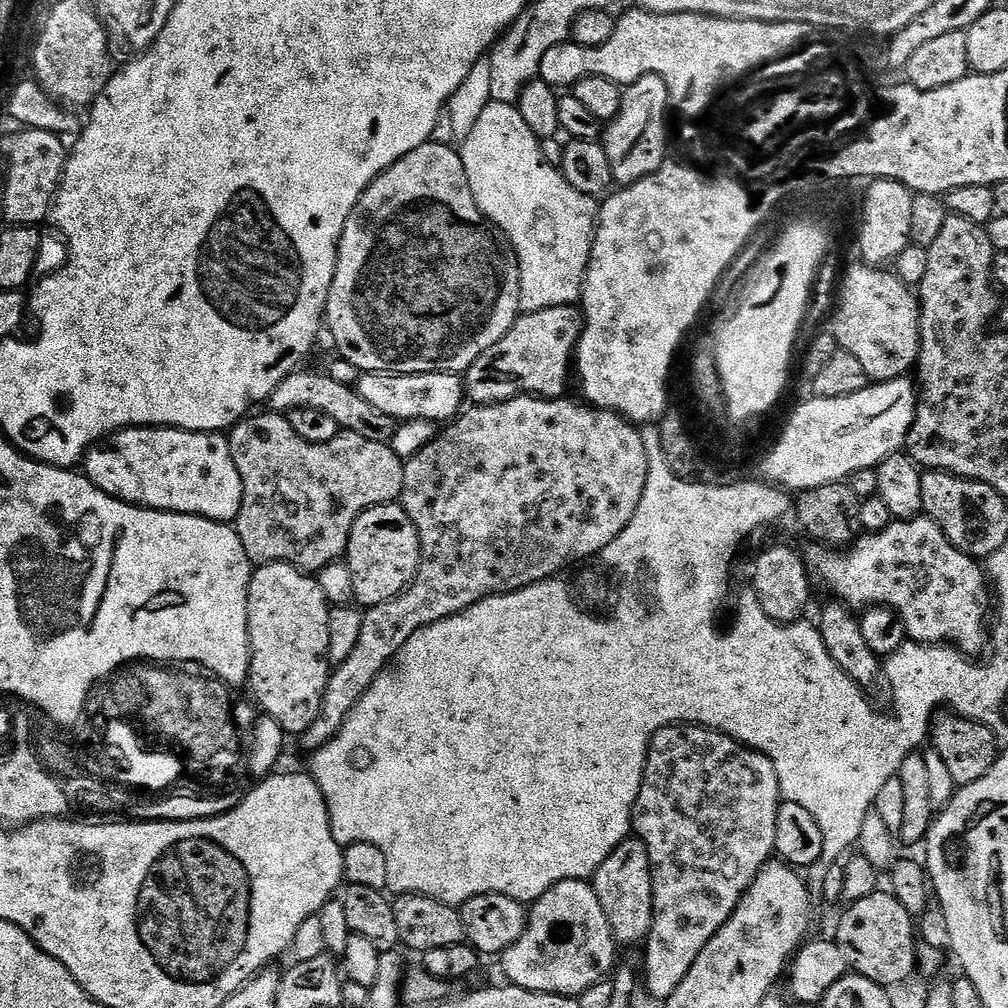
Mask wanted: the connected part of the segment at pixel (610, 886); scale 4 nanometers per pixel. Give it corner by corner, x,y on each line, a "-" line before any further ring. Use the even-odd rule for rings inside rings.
629,838
620,843
606,858
606,862
602,862
590,883
598,894
598,902
602,902
606,922
610,922
610,930
617,945
640,944
644,939
649,939
654,910
652,863
642,841

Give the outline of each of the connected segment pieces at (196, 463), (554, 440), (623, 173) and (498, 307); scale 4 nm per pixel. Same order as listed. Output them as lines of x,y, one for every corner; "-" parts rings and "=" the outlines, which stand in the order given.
137,426
125,428
111,436
99,441
89,448
86,459
82,464
83,471
96,488
101,488
106,494
115,496
117,500
125,500
127,504
134,504
142,508
155,508
158,512
183,512
186,516
203,516
206,520
221,522
235,521
236,515
244,505
244,487
242,478
238,474
238,466
234,466
234,458
230,454
227,435
213,434
211,432
183,432
181,428
161,428
159,426
=
516,396
513,400
507,400
501,404
481,404
469,407
461,411
455,420
447,425
448,428
439,433
435,440
431,440
425,448
404,460
404,492
399,503
405,514
414,522
414,526
420,532
420,551
422,559
420,571
416,573
416,579
400,593
394,600
387,600
385,604
379,604
364,612
362,622
362,634
358,634
358,646
354,646
350,658
346,662
335,665
331,669
326,686
324,701
320,707
318,718
310,726
310,730
302,733
302,740
308,750
315,750
326,746
338,734
338,730
346,722
350,710
370,690
370,686
380,677
381,672
389,667
390,661
399,653
402,646
410,637
428,624
439,620
445,620
451,616
457,616
459,612
466,611
478,601
485,600
488,596
501,596
507,592
517,592
531,584
537,584
543,580
551,580
561,575
563,568
576,564
579,560
588,560
591,556
599,557
605,548
626,530
630,518
634,518
634,510
638,510
638,502
642,502
642,494
646,490
646,478
648,477
648,455
644,445
645,437
640,436
641,429
631,420
624,419
619,412
607,412
604,408
594,408
579,399
557,398
545,400
539,396
=
657,76
638,78
638,82
623,89
623,94
618,114
613,120
607,121
603,129
602,143
606,150
606,158
610,158
613,181
617,185
627,186
638,183
642,178
664,167
664,155
670,152
670,101
666,82
=
429,142
418,146
410,154
406,154
398,161
392,164
386,171
367,190
360,196
360,200
354,206
354,210
350,214
350,218
344,227
344,233
340,239
340,250
336,253
336,273
332,279
332,286
328,289
328,306
326,309
326,328
332,331
332,340
336,343
336,348
353,364
356,368
361,368
361,373
379,372
381,374
391,374
393,376
409,376
410,374
422,374
423,372
454,372
457,374
467,373
467,370
474,361
482,354
486,354
486,350
490,350
490,346
494,346
503,336
514,326
514,322
521,315
520,310
520,267
518,266
518,258
514,254
512,245
508,243
508,239
504,237
502,232
486,219
482,214
482,210
478,206
478,202
474,202
474,194
470,190
470,182
466,178
466,166
462,166
462,158
459,151
455,147
451,148
448,144
436,144
437,142

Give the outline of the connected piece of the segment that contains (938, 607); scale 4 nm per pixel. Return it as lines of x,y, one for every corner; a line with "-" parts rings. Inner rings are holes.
921,514
915,516
912,520
893,519
892,523
886,526
886,530
881,532
870,532
861,535
851,546
843,550
833,551
831,547
825,546
819,542
809,543
808,552
806,551
807,569
811,579
818,582
821,580
830,591
833,592
835,599
839,603
853,610
867,610
877,606
890,608
900,616
904,629
907,632
907,639
917,644
938,644
941,646
955,646
969,658
976,658
984,648
984,643
989,643
990,632
984,629
984,623
988,620
988,584
984,581
984,572
979,568
977,561
973,557
967,556
962,550
955,548
946,538
946,534
939,528
934,521
929,520
927,515

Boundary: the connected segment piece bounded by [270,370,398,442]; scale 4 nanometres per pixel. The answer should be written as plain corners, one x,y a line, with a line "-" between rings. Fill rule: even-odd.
297,370
291,372
283,382
272,391
270,397
270,408
273,412
287,414
296,408
309,408
318,410
322,414
330,414
334,422
340,424
345,432
362,434
362,438
371,440
391,441
392,435
396,433
398,421
390,418
390,414
382,414
375,406
370,406
366,398
362,398
355,387
343,384
332,376
323,376
320,372
304,372

